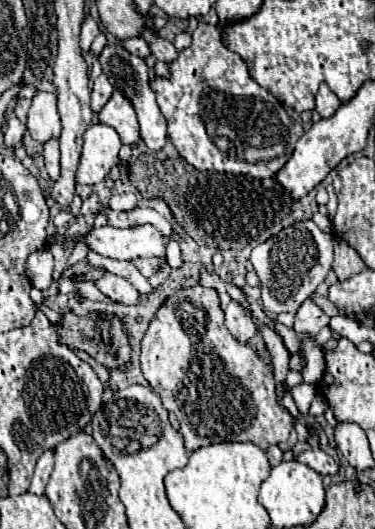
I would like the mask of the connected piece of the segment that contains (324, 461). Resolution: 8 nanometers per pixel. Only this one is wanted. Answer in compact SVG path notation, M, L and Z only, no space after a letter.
M306 450L300 456L296 456L296 460L302 462L302 464L306 464L306 466L310 466L310 468L314 468L322 476L338 472L336 460L332 456L328 456L328 454L324 454L322 450Z

